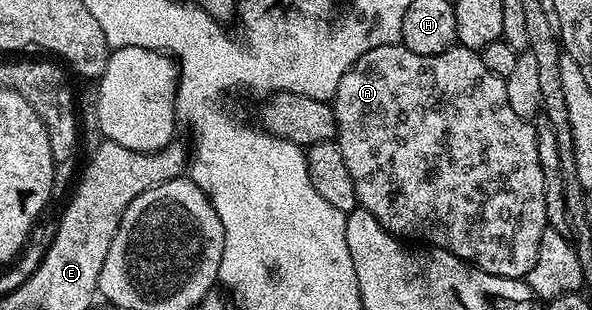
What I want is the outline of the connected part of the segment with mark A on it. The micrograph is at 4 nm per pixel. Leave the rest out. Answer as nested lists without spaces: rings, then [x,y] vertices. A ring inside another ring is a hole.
[[[402,44],[381,45],[373,50],[365,50],[363,56],[358,58],[345,74],[341,74],[340,83],[334,92],[334,109],[336,112],[334,141],[342,152],[342,160],[346,160],[346,172],[350,172],[350,180],[354,180],[357,203],[366,208],[366,212],[373,214],[384,230],[395,234],[401,240],[421,238],[424,241],[421,243],[448,250],[454,256],[494,276],[523,279],[530,272],[530,268],[534,268],[534,260],[538,256],[538,240],[542,240],[542,232],[549,229],[544,177],[538,164],[536,127],[529,119],[518,116],[514,108],[510,108],[510,100],[506,100],[504,79],[494,76],[494,72],[490,72],[490,68],[482,64],[477,51],[468,50],[459,44],[434,56],[415,54]]]

